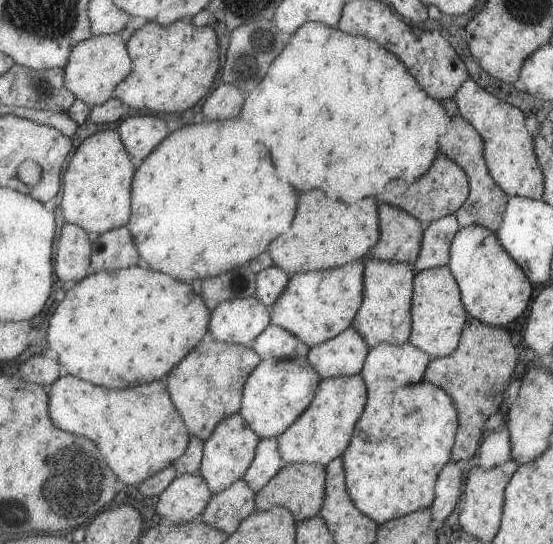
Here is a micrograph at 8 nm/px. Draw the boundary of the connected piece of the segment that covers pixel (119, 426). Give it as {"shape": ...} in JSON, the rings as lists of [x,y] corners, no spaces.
{"shape":[[[65,373],[49,390],[55,425],[95,441],[108,465],[126,485],[138,487],[171,466],[191,443],[192,435],[172,399],[166,379],[113,390]]]}

